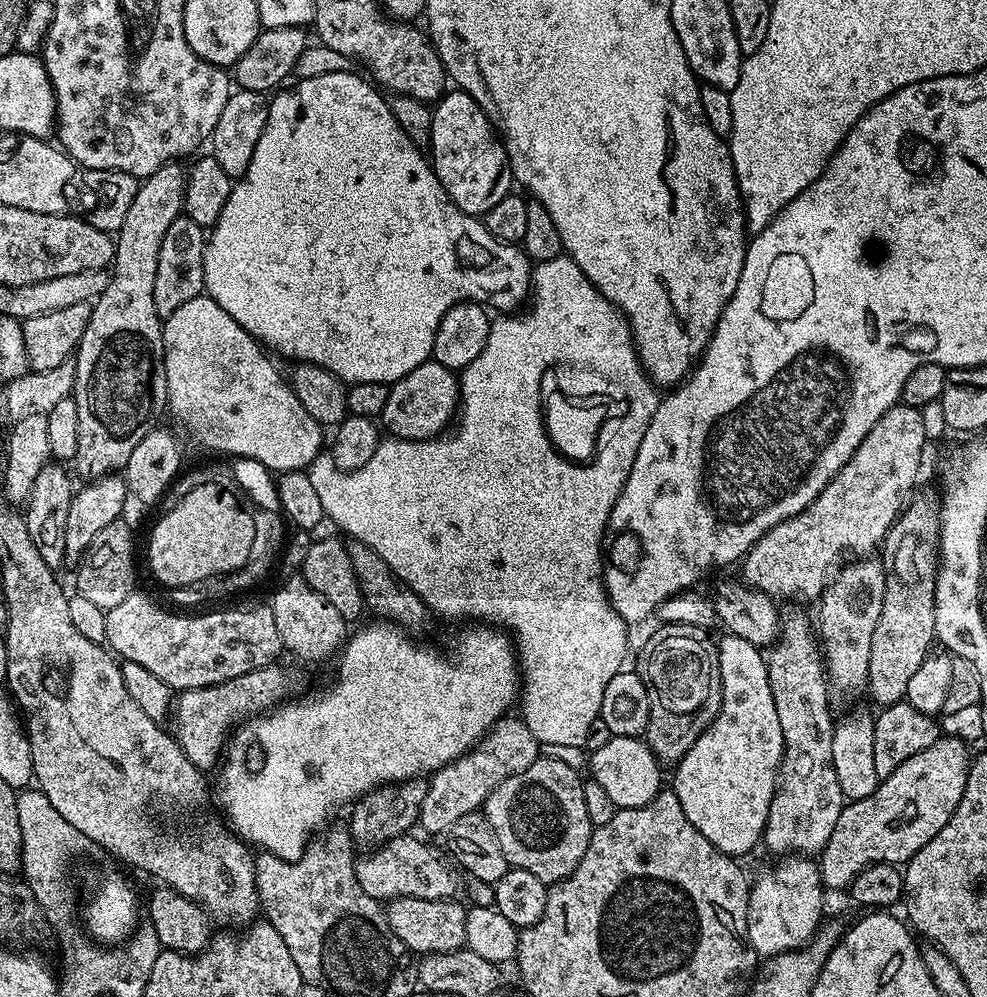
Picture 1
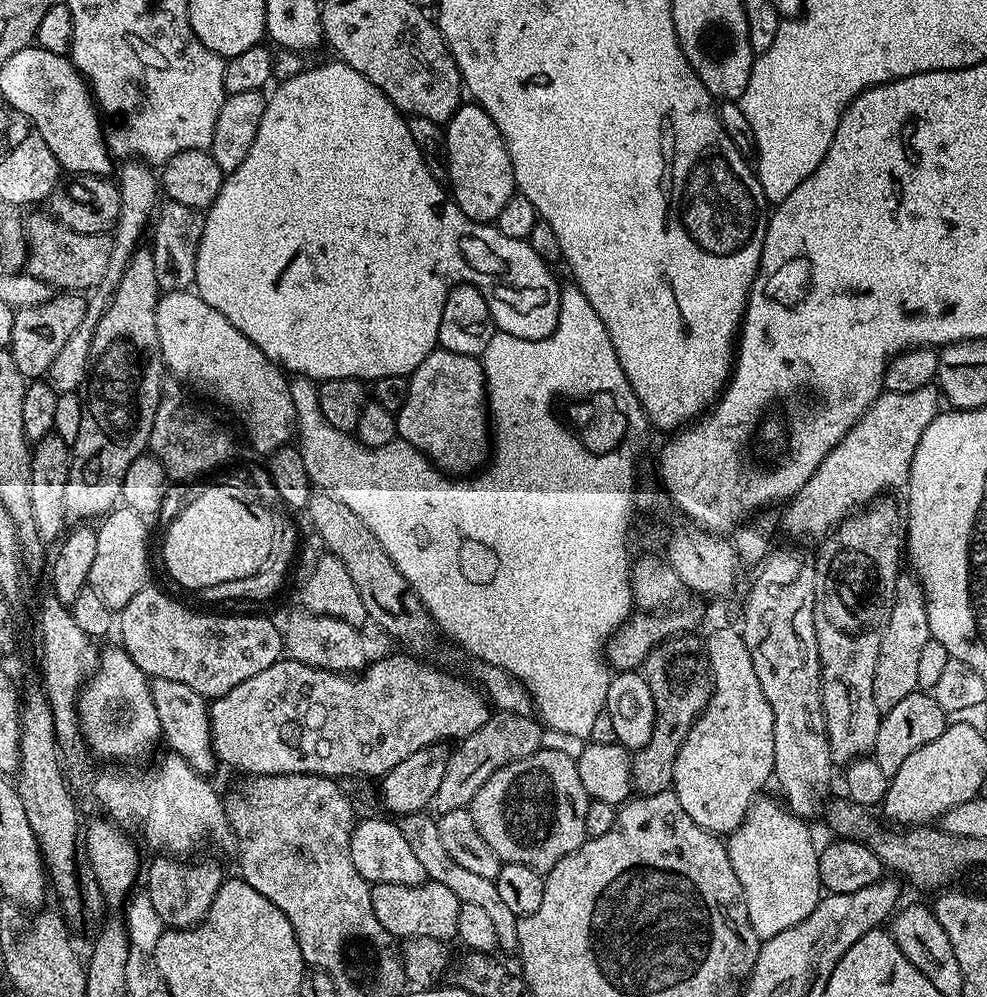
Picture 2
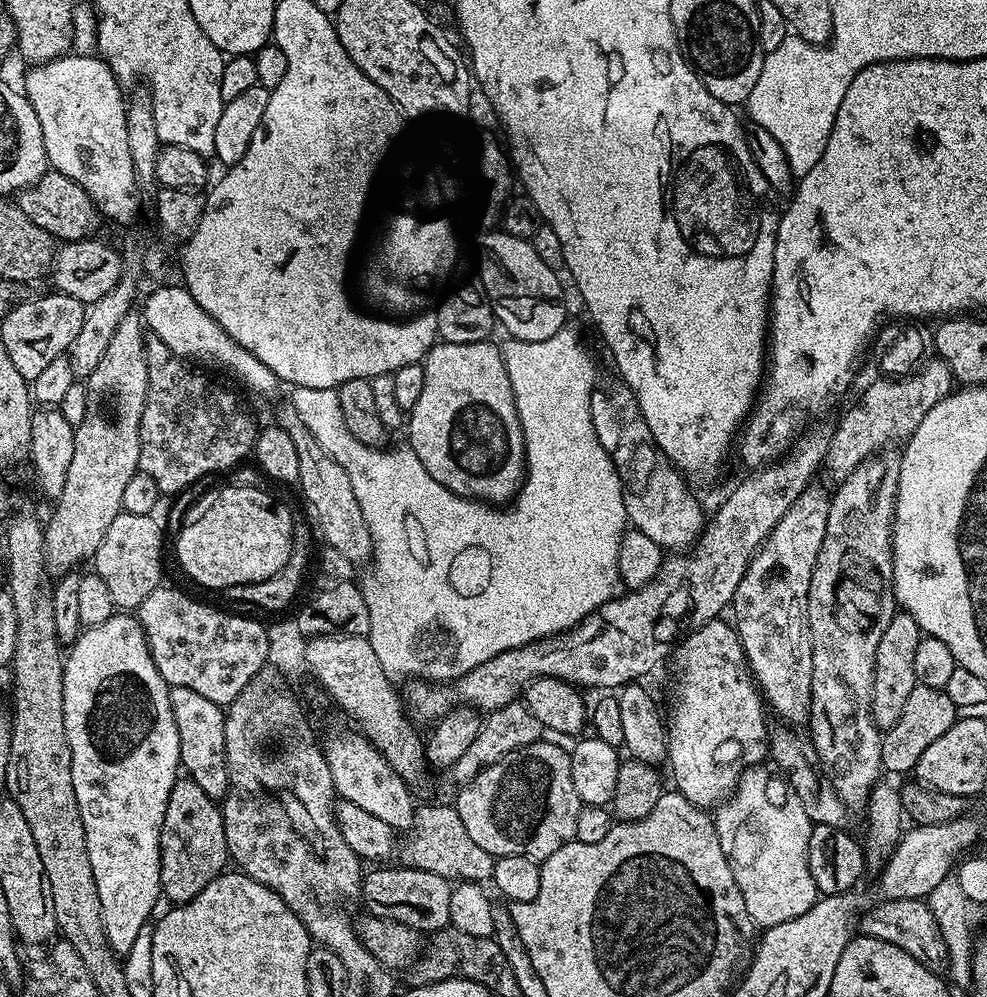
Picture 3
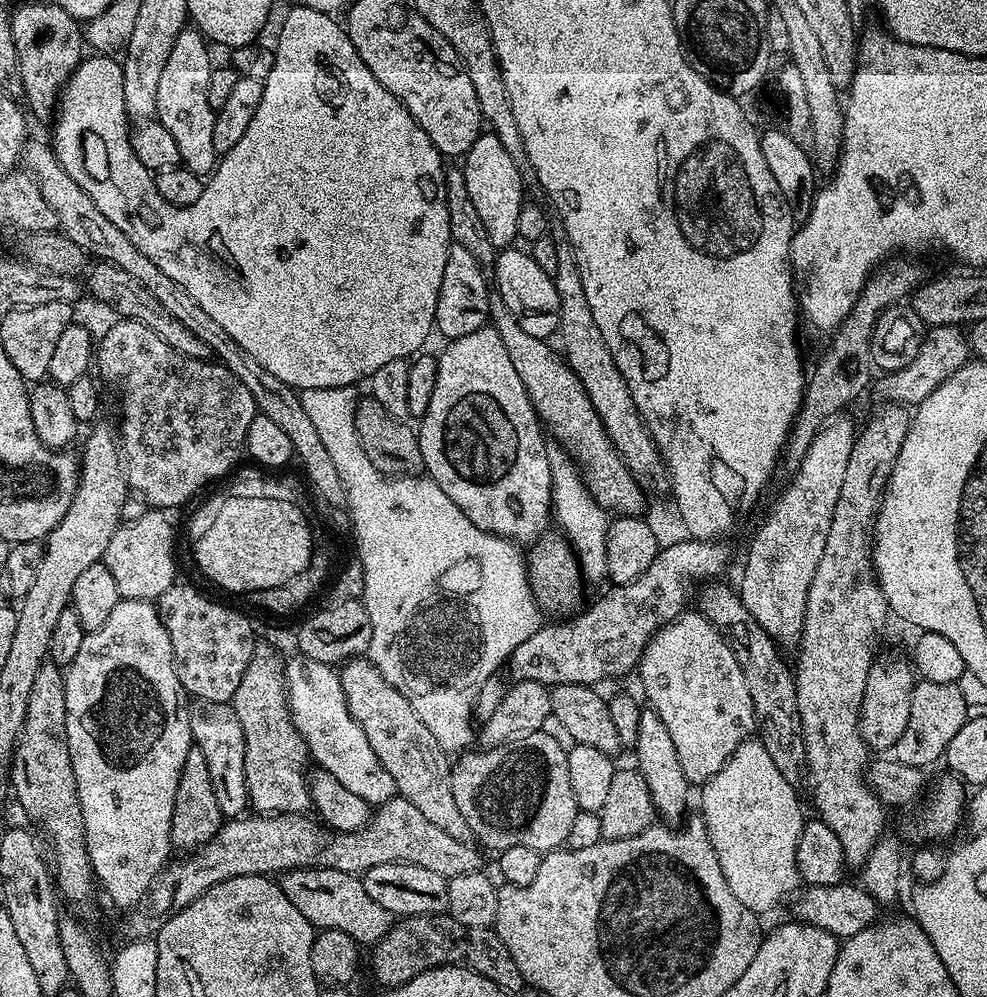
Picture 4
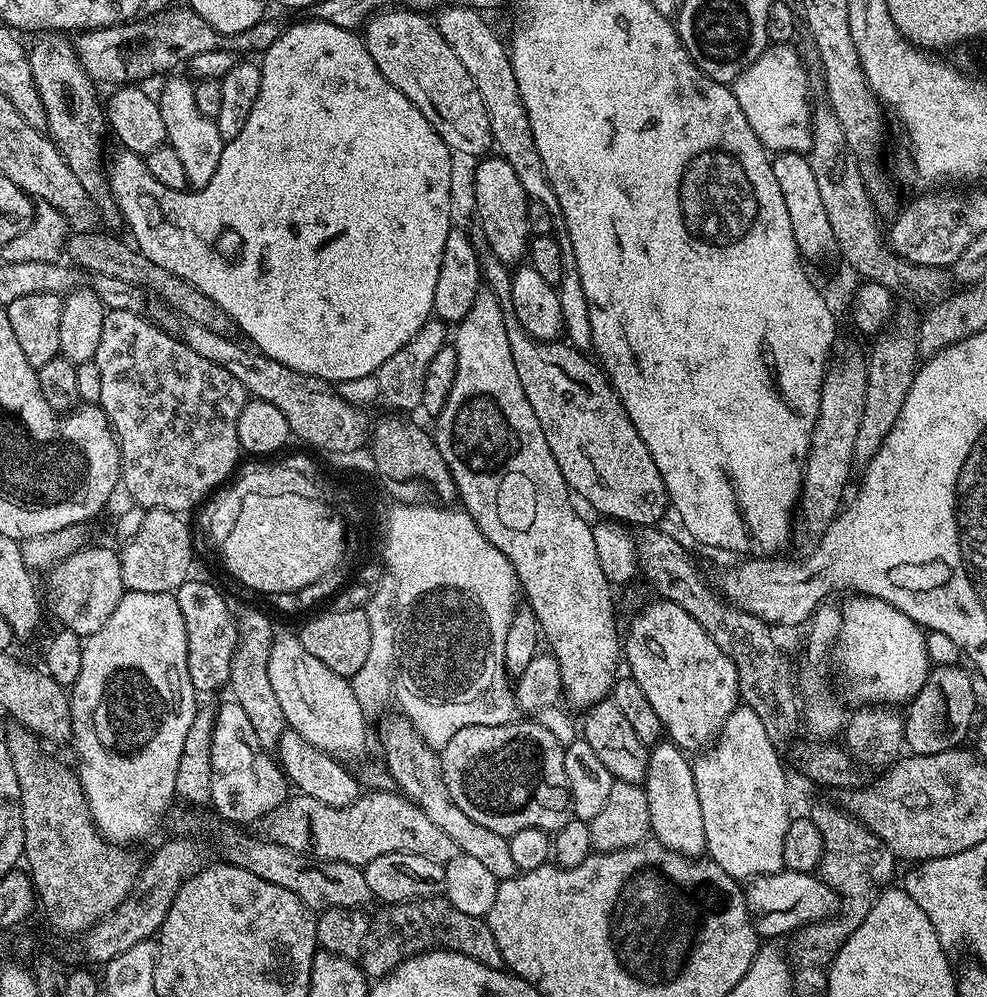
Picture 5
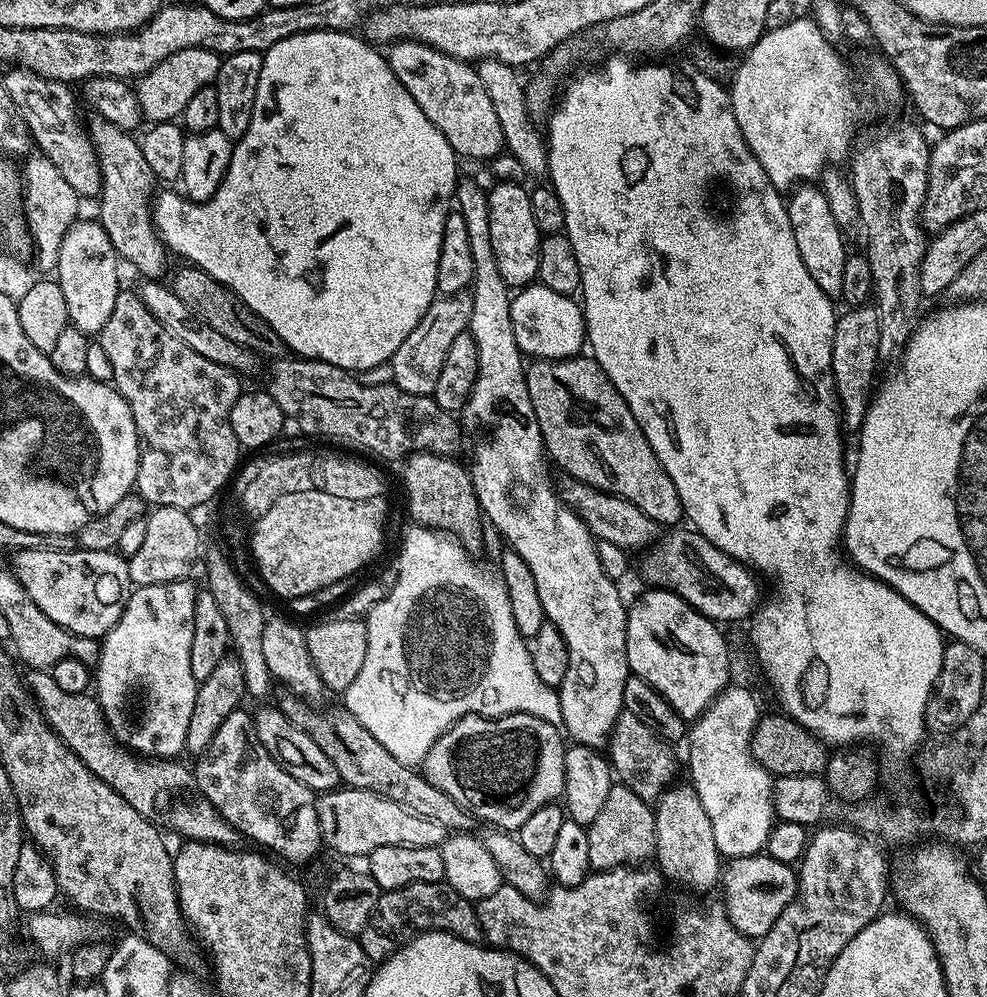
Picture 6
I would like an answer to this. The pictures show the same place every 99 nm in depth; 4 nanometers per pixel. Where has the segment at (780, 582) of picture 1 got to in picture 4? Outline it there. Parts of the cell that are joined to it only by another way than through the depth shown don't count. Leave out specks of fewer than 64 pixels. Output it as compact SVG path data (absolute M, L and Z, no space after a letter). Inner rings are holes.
M938 325L925 335L914 362L897 372L881 375L875 381L874 392L876 388L884 402L918 406L927 396L934 394L934 390L938 390L938 386L946 382L946 378L950 378L962 365L969 363L969 360L970 345L965 329L957 325Z

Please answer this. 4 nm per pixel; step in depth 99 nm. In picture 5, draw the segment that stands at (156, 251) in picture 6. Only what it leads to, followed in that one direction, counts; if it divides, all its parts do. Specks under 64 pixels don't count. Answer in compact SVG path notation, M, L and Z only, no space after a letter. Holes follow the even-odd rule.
M44 34L39 37L36 45L28 48L28 61L30 62L30 74L34 74L34 86L38 86L38 98L44 107L44 124L47 135L56 143L56 148L62 154L62 158L74 170L74 178L82 182L82 190L86 190L89 201L93 205L100 207L100 212L104 215L104 220L108 224L120 224L122 217L116 208L116 199L108 190L108 177L105 165L100 165L100 124L105 123L106 112L102 107L102 100L96 97L97 85L86 74L84 67L80 65L80 60L76 57L75 47L68 44L67 39L57 38L52 34Z

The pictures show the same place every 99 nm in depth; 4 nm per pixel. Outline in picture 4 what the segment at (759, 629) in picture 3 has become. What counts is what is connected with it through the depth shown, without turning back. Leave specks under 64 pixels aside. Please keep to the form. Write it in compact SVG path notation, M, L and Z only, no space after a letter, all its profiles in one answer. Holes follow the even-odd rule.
M837 414L825 422L823 428L818 430L814 442L810 442L810 450L806 450L799 467L791 473L792 481L789 482L788 489L769 510L764 525L757 530L756 537L748 548L748 557L744 560L744 577L738 583L740 600L746 610L754 614L754 622L758 622L781 649L795 649L799 645L800 635L804 630L810 582L818 570L822 550L826 550L826 534L830 534L830 522L834 522L834 506L838 506L838 493L842 491L846 462L850 462L850 450L857 435L857 425L852 425L848 414Z

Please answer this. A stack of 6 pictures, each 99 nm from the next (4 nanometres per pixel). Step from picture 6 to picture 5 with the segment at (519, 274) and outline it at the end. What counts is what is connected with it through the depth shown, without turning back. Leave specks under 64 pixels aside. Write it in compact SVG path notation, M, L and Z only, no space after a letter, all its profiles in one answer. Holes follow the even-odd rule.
M499 154L492 155L477 163L481 164L477 166L476 177L472 180L472 192L476 195L476 216L480 219L481 230L484 231L484 244L487 250L503 265L516 266L525 259L530 243L528 227L530 199L520 186L518 176L510 162Z

